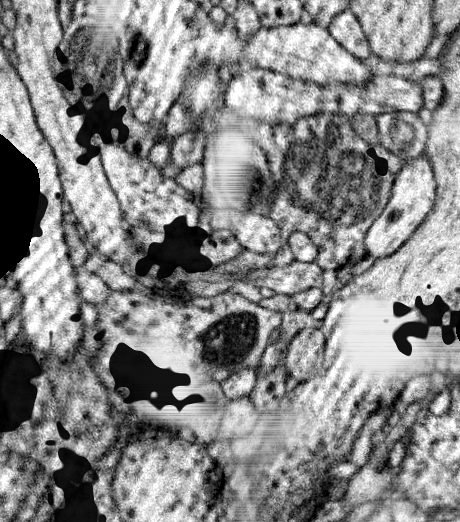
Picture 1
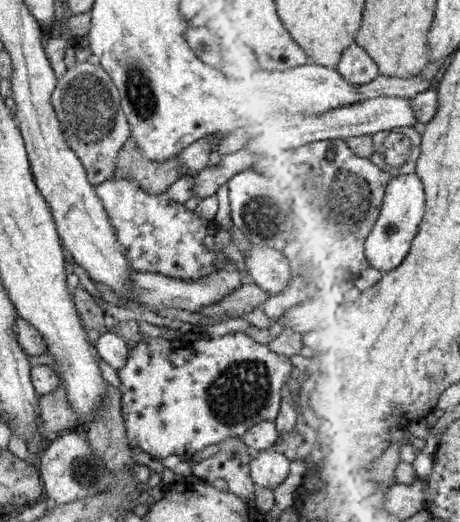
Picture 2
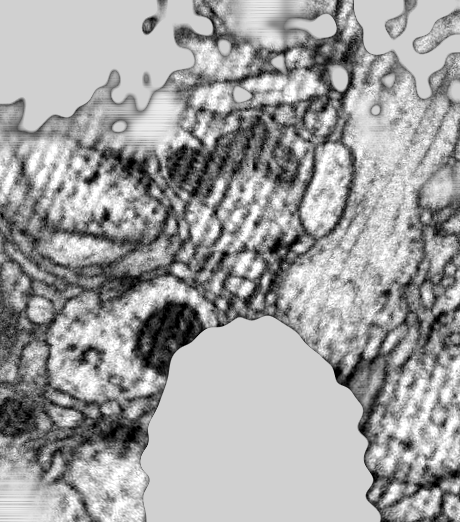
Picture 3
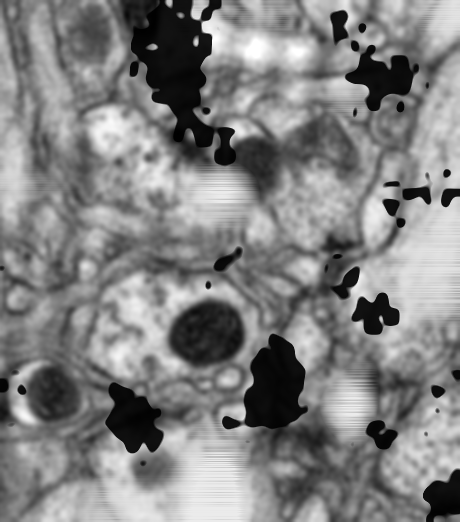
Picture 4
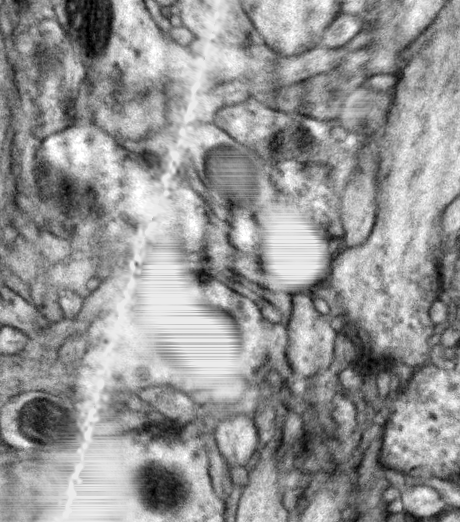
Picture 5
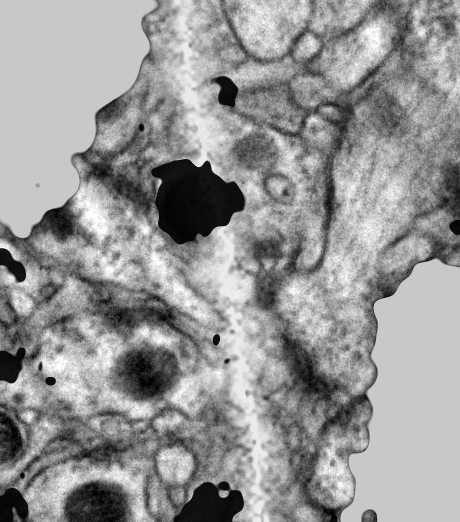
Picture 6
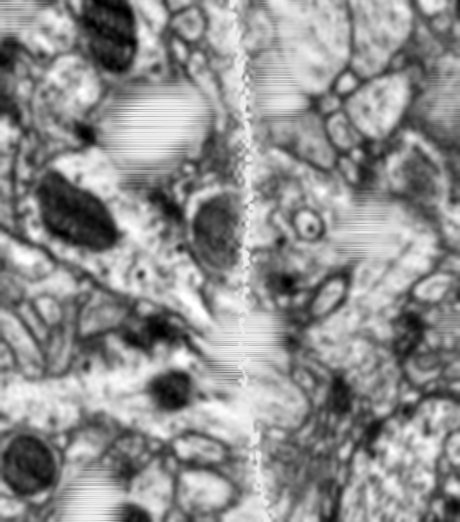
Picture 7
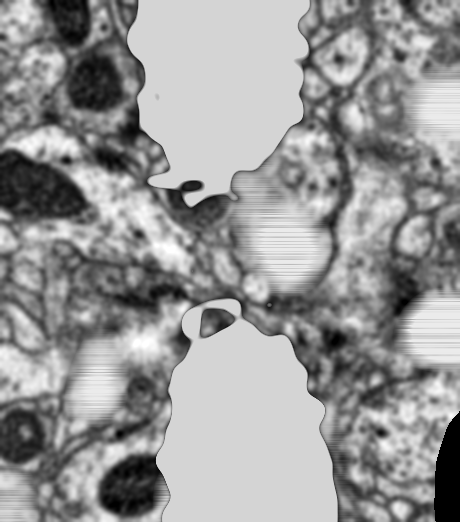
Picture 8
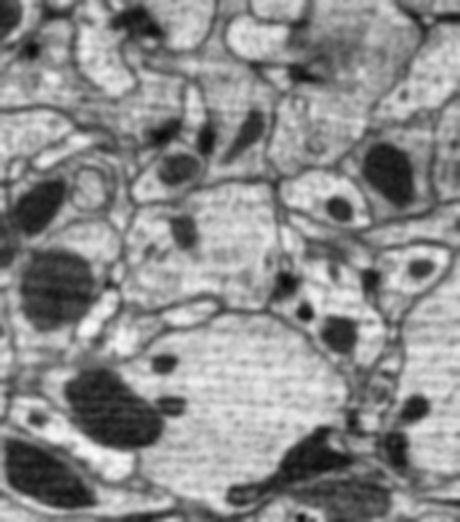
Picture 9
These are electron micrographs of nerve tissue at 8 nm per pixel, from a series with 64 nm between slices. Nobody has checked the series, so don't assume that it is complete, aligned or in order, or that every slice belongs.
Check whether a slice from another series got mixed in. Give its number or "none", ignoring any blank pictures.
9

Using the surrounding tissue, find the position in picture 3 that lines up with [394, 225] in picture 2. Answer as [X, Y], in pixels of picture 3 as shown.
[326, 190]

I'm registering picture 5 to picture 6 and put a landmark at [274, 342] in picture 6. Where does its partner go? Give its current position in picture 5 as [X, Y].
[340, 320]

